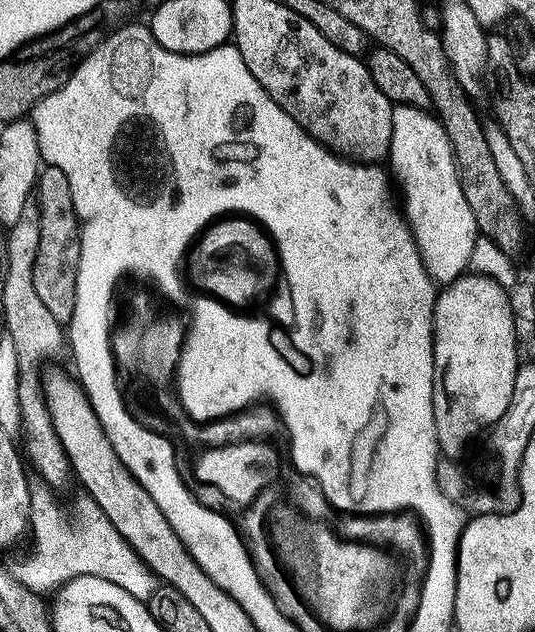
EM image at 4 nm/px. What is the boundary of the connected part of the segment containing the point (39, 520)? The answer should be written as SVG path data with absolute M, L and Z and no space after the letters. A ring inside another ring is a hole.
M48 487L34 488L29 494L29 524L31 541L33 537L33 558L26 563L25 569L33 573L42 590L56 590L66 581L77 576L98 576L107 579L118 587L123 587L131 595L147 599L155 588L153 572L139 559L139 555L111 527L111 519L103 515L103 511L88 495L73 505L73 514L68 513L56 501L54 490Z

